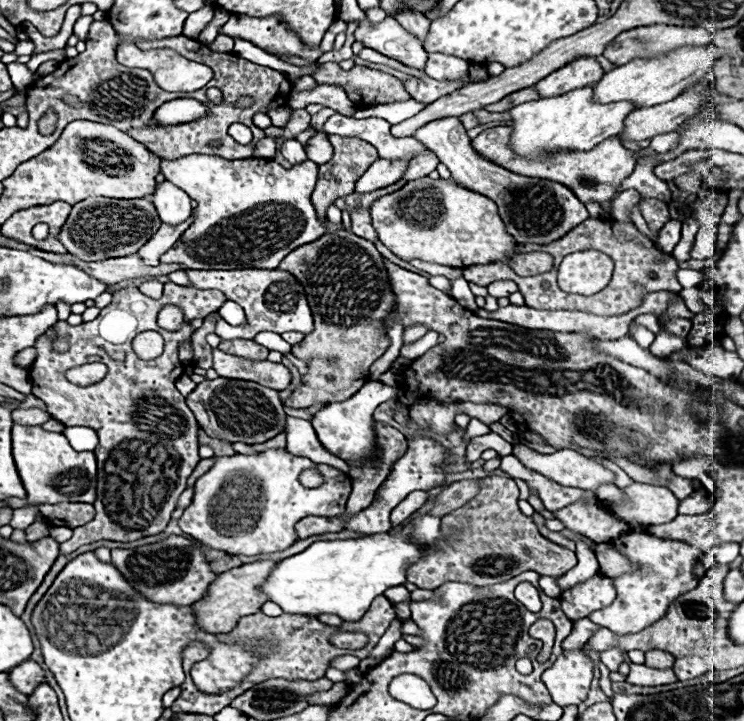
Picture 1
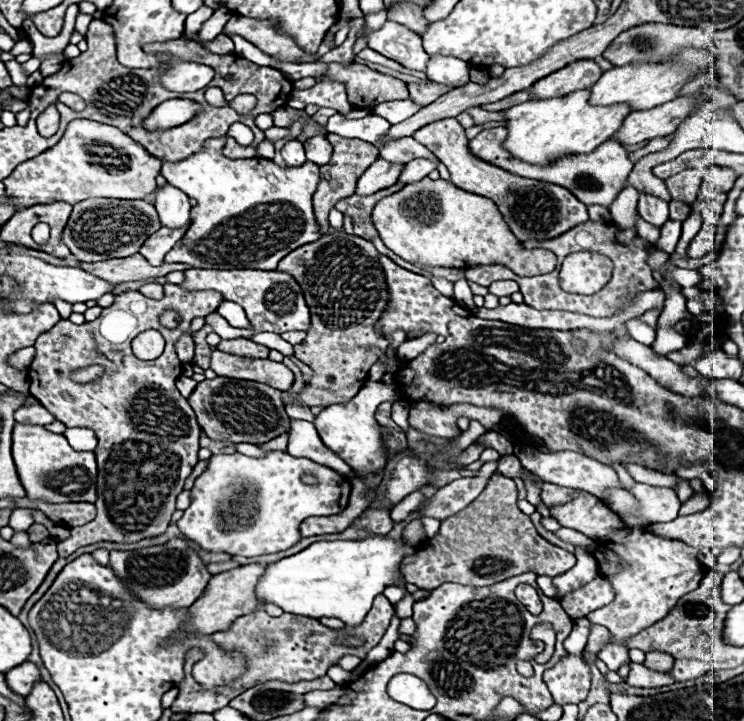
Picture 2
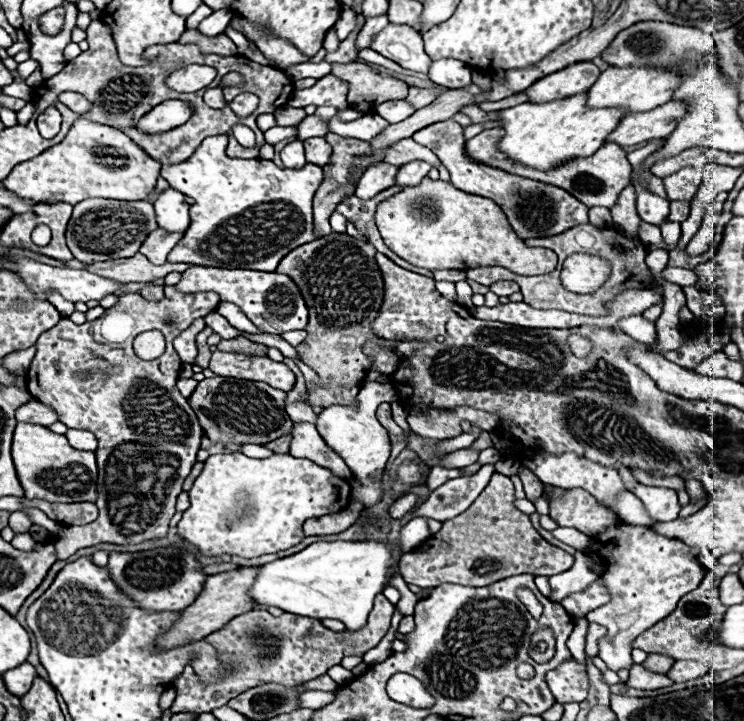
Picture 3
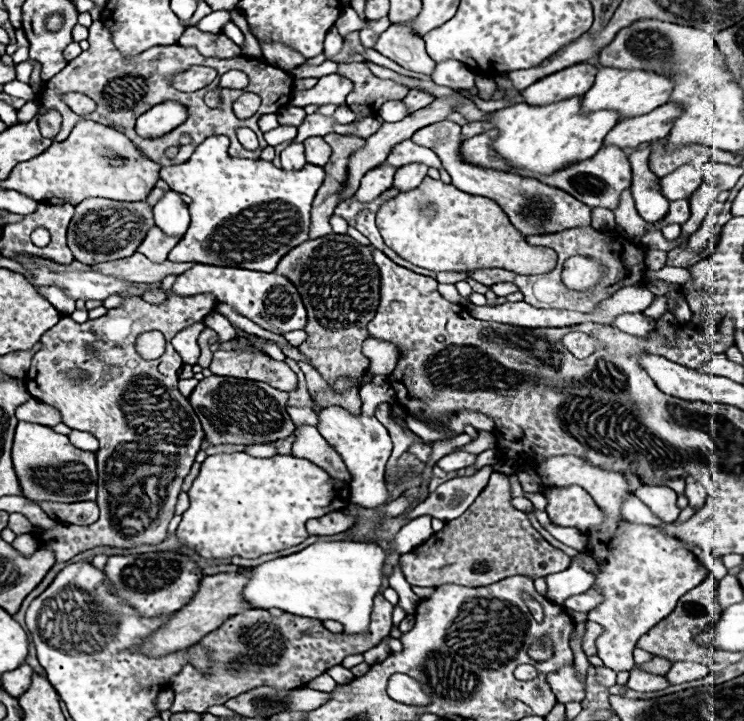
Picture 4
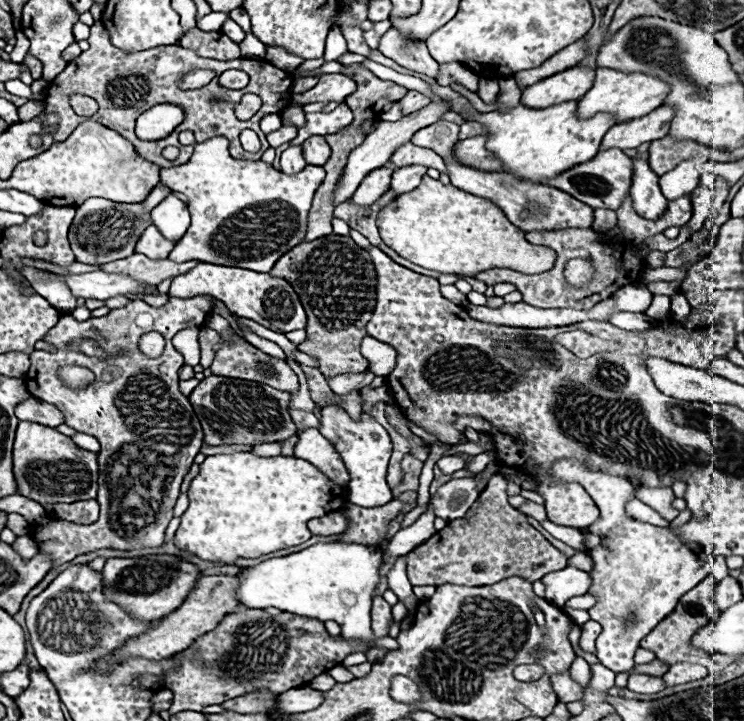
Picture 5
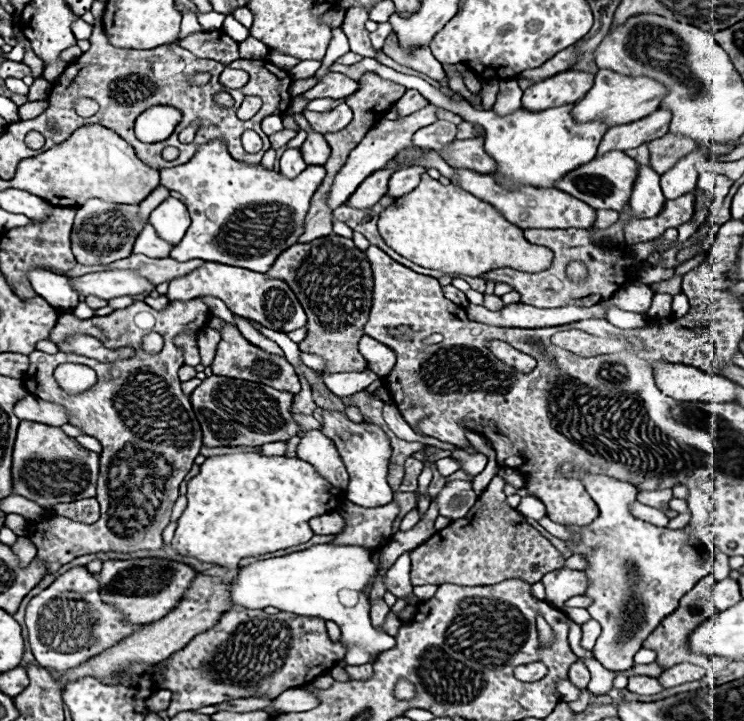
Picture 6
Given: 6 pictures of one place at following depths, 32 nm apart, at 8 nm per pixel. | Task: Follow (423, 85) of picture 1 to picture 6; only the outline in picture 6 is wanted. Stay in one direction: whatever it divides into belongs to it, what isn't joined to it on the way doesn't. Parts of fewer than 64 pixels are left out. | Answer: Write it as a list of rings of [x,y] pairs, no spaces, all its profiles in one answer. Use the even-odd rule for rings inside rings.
[[[406,90],[406,94],[394,106],[396,106],[398,116],[404,118],[404,116],[408,116],[408,114],[412,114],[412,112],[428,106],[428,100],[424,96],[420,96],[418,90]]]

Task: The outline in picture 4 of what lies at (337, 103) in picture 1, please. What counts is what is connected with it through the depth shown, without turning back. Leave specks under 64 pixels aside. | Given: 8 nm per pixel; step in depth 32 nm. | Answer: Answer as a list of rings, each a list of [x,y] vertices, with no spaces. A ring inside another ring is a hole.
[[[328,74],[318,80],[318,84],[312,90],[306,92],[294,92],[292,94],[292,106],[308,106],[308,104],[346,104],[346,96],[352,92],[354,84],[338,74]]]

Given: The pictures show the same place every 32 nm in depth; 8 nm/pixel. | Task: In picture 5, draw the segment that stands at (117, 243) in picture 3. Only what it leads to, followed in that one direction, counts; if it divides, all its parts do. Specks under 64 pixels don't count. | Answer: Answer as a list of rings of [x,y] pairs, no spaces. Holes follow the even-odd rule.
[[[88,198],[84,204],[76,206],[76,218],[70,226],[68,240],[76,260],[82,264],[114,262],[116,258],[128,258],[128,254],[134,254],[138,238],[150,224],[150,216],[144,214],[142,204],[118,204],[104,198]]]

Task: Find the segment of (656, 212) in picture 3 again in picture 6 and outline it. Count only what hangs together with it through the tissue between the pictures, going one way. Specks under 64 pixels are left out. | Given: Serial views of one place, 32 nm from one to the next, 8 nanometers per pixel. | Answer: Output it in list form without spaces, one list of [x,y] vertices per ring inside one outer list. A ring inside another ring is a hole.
[[[640,164],[640,174],[628,202],[628,212],[632,212],[636,218],[650,218],[660,212],[664,200],[666,198],[660,192],[660,174]]]

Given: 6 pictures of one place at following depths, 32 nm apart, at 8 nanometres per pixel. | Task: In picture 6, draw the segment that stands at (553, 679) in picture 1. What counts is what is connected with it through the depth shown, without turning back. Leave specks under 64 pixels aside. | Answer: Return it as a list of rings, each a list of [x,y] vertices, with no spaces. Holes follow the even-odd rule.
[[[560,680],[558,682],[558,692],[560,692],[564,702],[572,702],[572,700],[576,700],[580,696],[580,690],[570,680]]]

